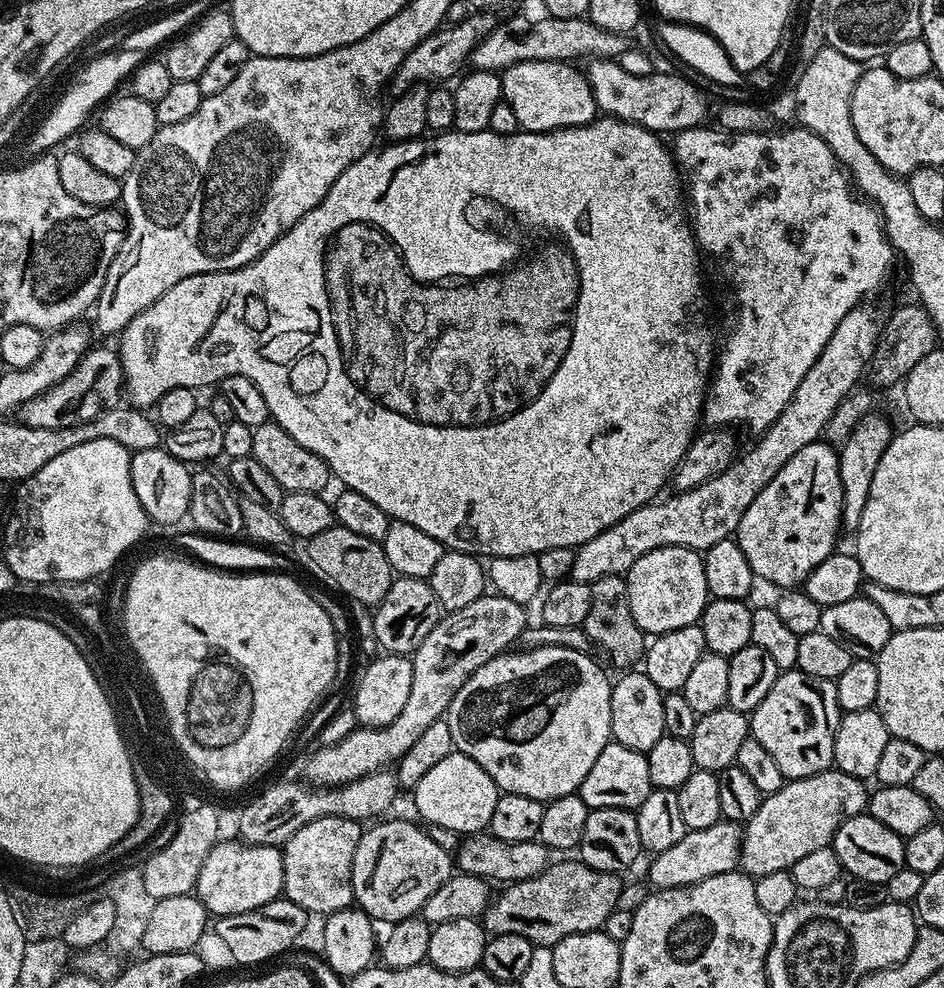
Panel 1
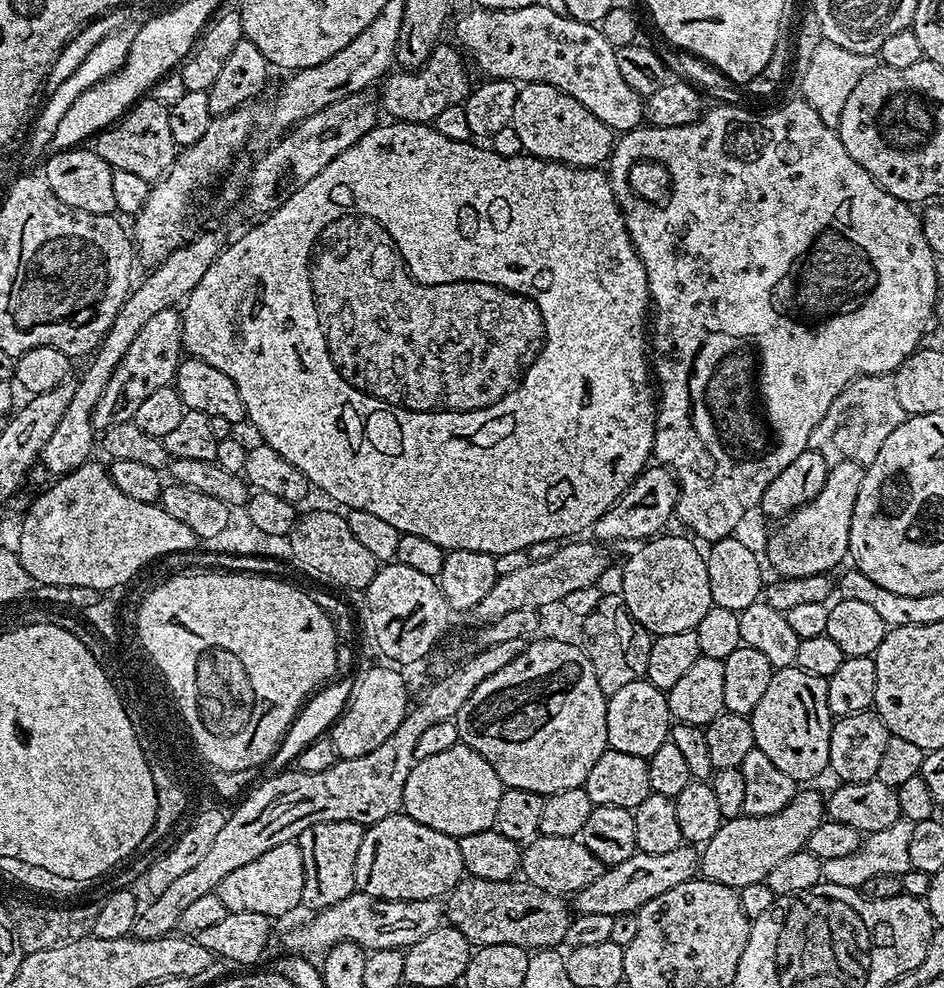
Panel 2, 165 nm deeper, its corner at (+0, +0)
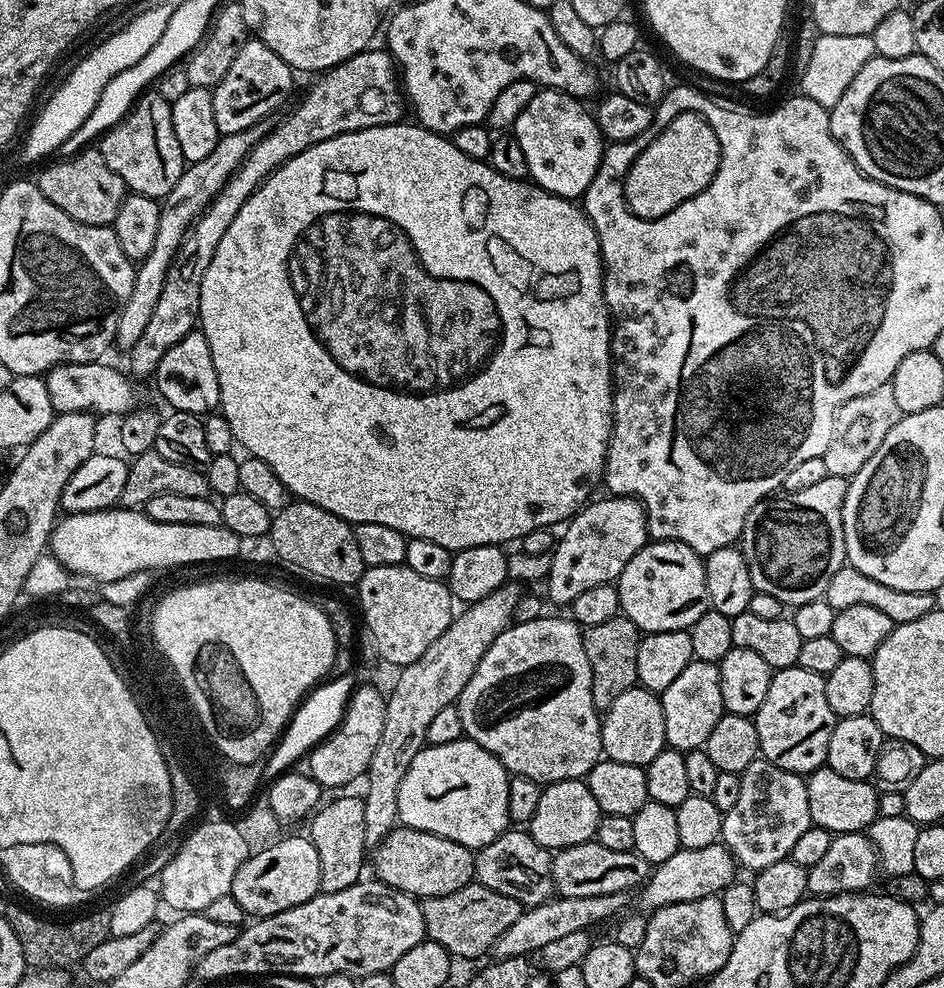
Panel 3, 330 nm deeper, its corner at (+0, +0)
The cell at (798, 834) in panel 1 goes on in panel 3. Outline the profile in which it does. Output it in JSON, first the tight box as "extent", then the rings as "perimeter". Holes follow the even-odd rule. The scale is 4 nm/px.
{"extent":[639,842,738,913],"perimeter":[[[717,842],[710,846],[702,846],[702,850],[679,848],[666,862],[655,865],[650,875],[639,889],[639,907],[645,913],[657,912],[662,906],[674,902],[694,902],[698,898],[706,898],[723,892],[724,887],[733,883],[738,876],[738,865],[732,853]]]}

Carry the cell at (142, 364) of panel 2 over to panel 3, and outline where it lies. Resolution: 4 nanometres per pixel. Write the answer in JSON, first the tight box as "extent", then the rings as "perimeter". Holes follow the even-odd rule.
{"extent":[130,47,406,377],"perimeter":[[[383,47],[375,48],[354,54],[346,62],[328,69],[327,72],[319,73],[318,78],[313,79],[316,81],[313,82],[312,89],[297,102],[296,109],[277,128],[269,127],[268,135],[255,144],[248,157],[240,163],[240,169],[229,178],[226,186],[222,186],[222,190],[212,199],[208,209],[184,235],[184,241],[180,244],[166,274],[158,306],[154,306],[154,315],[150,317],[150,323],[142,333],[142,338],[138,338],[137,345],[130,349],[130,372],[133,377],[151,377],[158,362],[162,362],[166,350],[182,342],[182,338],[186,338],[186,334],[190,334],[197,327],[200,318],[202,278],[206,278],[206,266],[210,266],[210,258],[214,258],[214,250],[218,242],[222,242],[222,234],[230,230],[230,222],[234,222],[246,198],[256,192],[267,176],[281,168],[290,158],[302,154],[302,150],[318,142],[326,142],[326,138],[338,138],[338,134],[370,130],[374,126],[399,124],[405,119],[406,97],[402,91],[396,61],[393,60],[391,52]]]}

